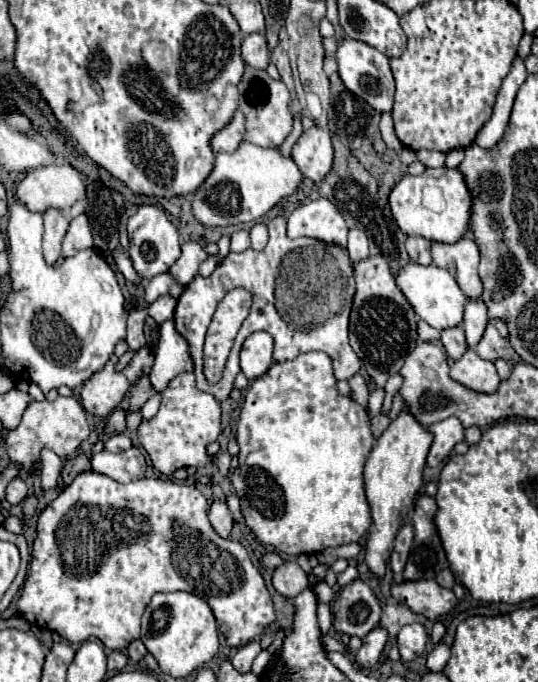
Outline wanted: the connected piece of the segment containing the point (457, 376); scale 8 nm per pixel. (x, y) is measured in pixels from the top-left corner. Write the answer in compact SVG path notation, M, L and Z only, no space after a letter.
M466 349L462 359L454 361L450 367L450 377L480 393L494 393L500 383L494 363L478 357L474 349Z

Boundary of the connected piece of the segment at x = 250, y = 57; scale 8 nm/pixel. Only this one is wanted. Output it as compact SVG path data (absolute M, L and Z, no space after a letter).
M250 33L242 41L242 59L254 69L266 69L268 65L268 47L262 33Z

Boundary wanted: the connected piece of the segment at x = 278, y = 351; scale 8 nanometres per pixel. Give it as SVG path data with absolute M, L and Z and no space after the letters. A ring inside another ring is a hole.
M274 217L268 223L268 233L270 233L268 245L262 251L246 249L242 253L230 253L210 277L196 275L192 283L186 285L184 293L178 299L178 313L174 313L174 323L176 323L178 333L184 335L190 343L196 385L202 391L214 395L218 401L226 399L228 393L232 391L234 377L241 371L239 354L242 341L254 331L266 331L274 337L274 361L290 361L290 359L296 359L300 353L322 351L330 355L336 379L350 379L360 369L360 359L348 343L348 315L350 315L352 295L354 295L354 273L352 273L348 251L338 245L328 245L324 241L316 241L310 237L288 239L284 217ZM278 263L282 263L280 269L278 269ZM318 275L320 275L320 285L318 285ZM274 283L276 283L278 309L274 307ZM236 287L250 291L254 297L254 303L252 303L248 319L244 321L244 327L240 327L236 335L234 347L222 371L222 379L218 383L208 383L202 371L204 369L204 359L202 359L204 337L212 321L212 315L216 311L216 305L222 301L224 293ZM290 323L298 327L290 327Z

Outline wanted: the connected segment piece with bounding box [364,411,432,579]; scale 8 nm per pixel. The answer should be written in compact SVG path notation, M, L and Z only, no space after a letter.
M402 411L398 419L390 423L390 427L382 433L382 437L376 441L364 469L364 485L366 485L366 497L372 511L372 527L368 531L366 539L366 555L364 561L370 569L370 573L378 579L384 577L388 555L394 547L394 537L408 513L408 507L414 503L416 493L422 487L422 471L426 465L426 455L432 445L432 435L408 413Z

